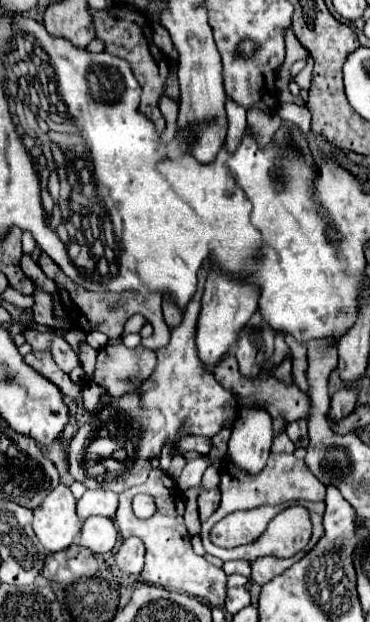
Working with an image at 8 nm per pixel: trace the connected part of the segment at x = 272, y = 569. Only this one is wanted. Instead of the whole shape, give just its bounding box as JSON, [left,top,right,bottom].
[251,551,303,585]

